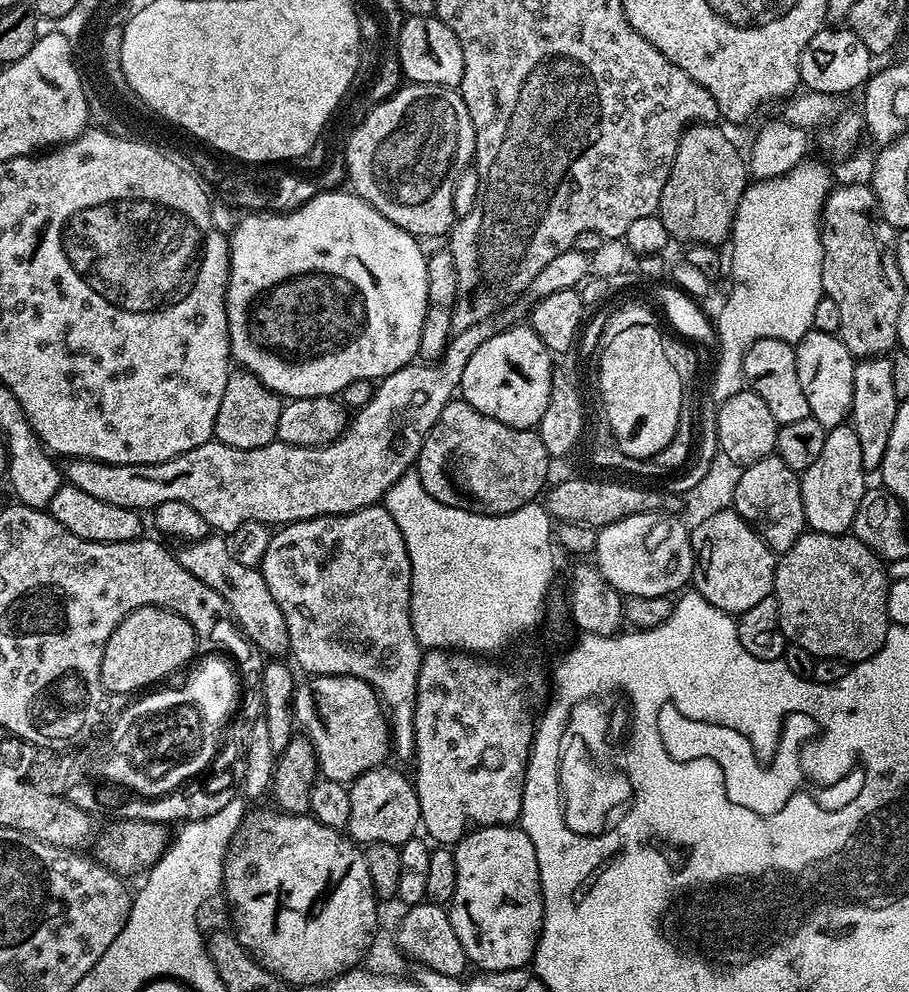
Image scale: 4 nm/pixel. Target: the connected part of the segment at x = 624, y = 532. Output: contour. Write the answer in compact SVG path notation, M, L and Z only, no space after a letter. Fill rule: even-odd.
M643 512L599 529L594 563L606 582L625 597L679 593L692 579L692 537L680 518L671 512Z

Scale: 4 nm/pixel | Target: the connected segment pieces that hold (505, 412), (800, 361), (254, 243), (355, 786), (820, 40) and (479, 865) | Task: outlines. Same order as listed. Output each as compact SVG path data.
M530 326L499 330L471 355L462 373L459 395L474 410L511 428L535 429L550 402L553 353Z
M830 332L809 334L804 337L802 342L795 345L795 349L798 382L804 384L806 402L812 408L811 416L825 424L828 429L845 423L846 418L852 415L852 366L854 363L852 352L840 341L839 335Z
M345 190L317 191L301 208L285 211L285 216L241 215L230 232L228 241L228 285L224 295L228 337L232 359L243 371L254 374L264 385L281 398L301 400L315 396L335 397L336 392L356 384L359 380L377 381L394 374L417 359L422 338L422 318L429 306L427 290L426 252L420 249L421 241L394 226L378 210L374 210L359 196Z
M388 767L371 768L369 772L352 781L348 788L350 818L346 832L357 845L386 842L399 846L413 839L421 827L415 783L409 777L407 780L398 769Z
M825 26L802 50L800 59L800 83L807 91L821 92L839 97L840 92L852 92L863 89L868 83L868 77L874 71L874 57L866 50L862 38L854 34L847 26Z
M495 824L489 828L480 826L469 832L467 836L463 836L454 845L454 851L456 853L456 865L458 866L458 886L454 890L452 903L447 905L446 911L450 922L454 926L454 934L458 934L458 942L462 942L462 950L466 950L469 961L473 965L477 964L477 969L486 972L501 972L511 968L524 968L527 965L527 960L529 963L535 957L536 943L540 940L540 928L544 924L544 899L540 893L540 875L538 874L538 858L534 854L534 842L530 842L528 835L519 826Z

